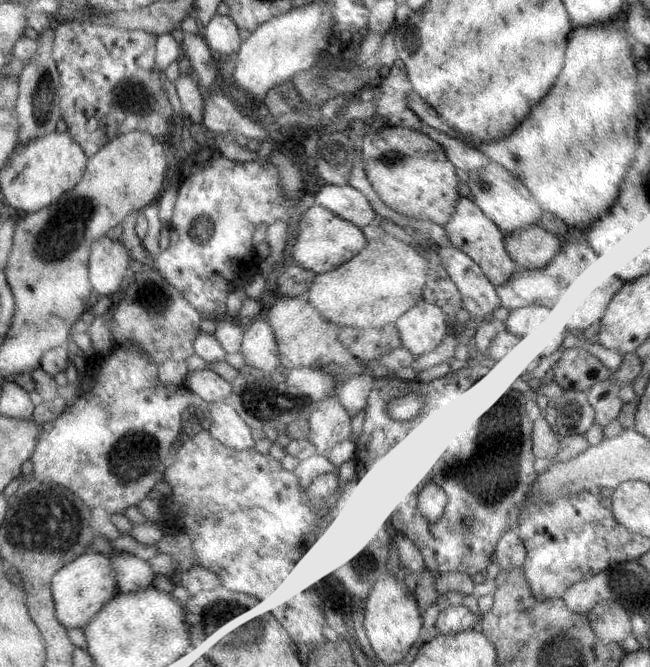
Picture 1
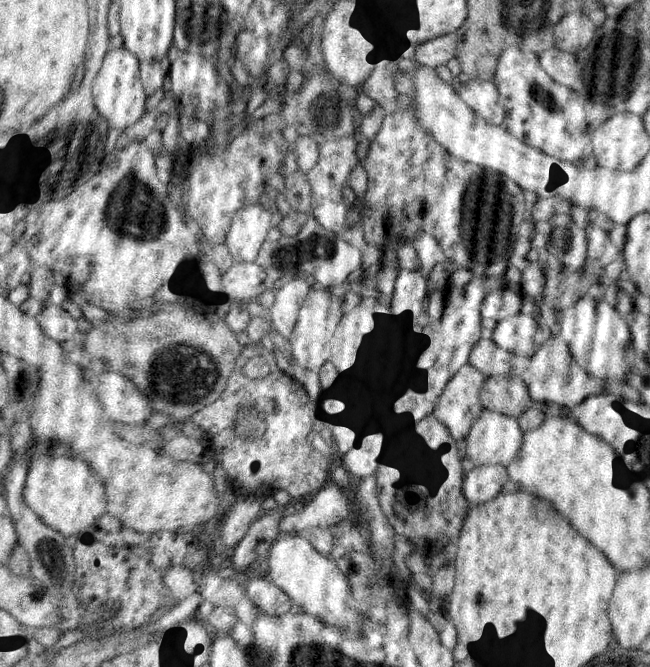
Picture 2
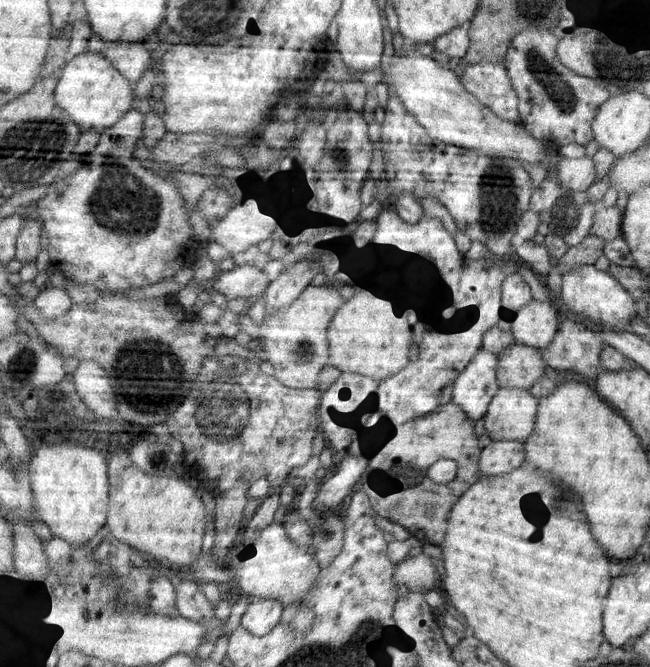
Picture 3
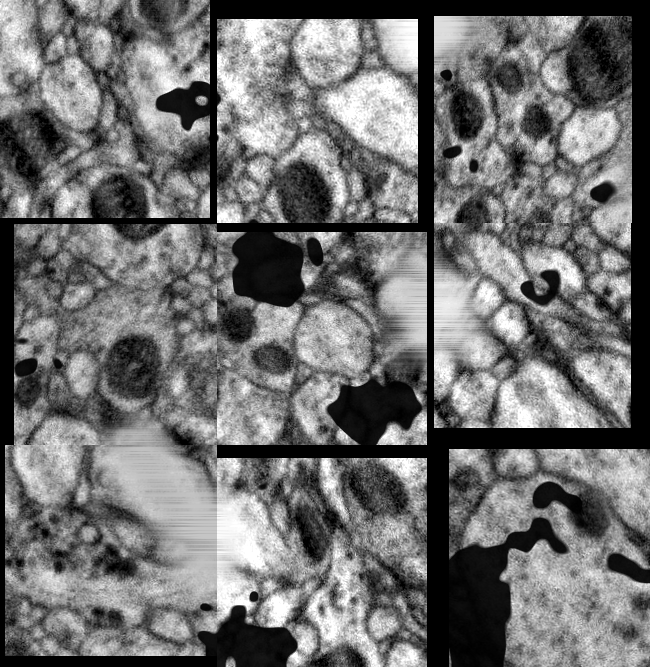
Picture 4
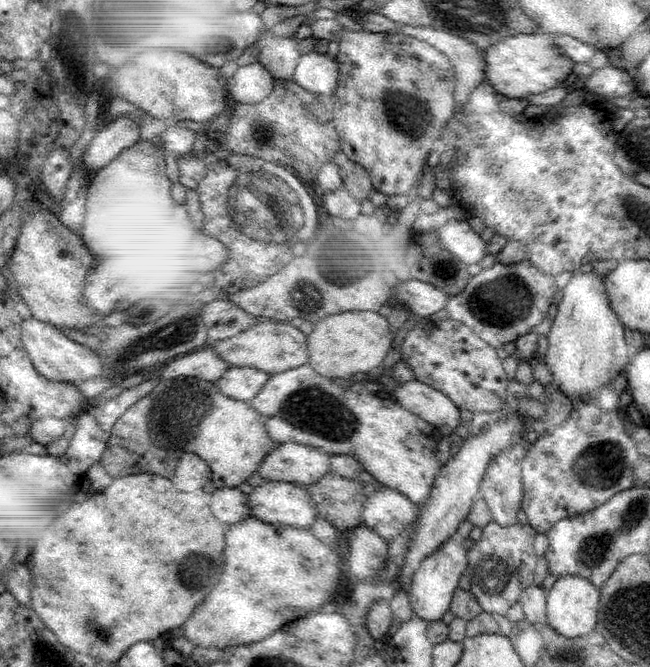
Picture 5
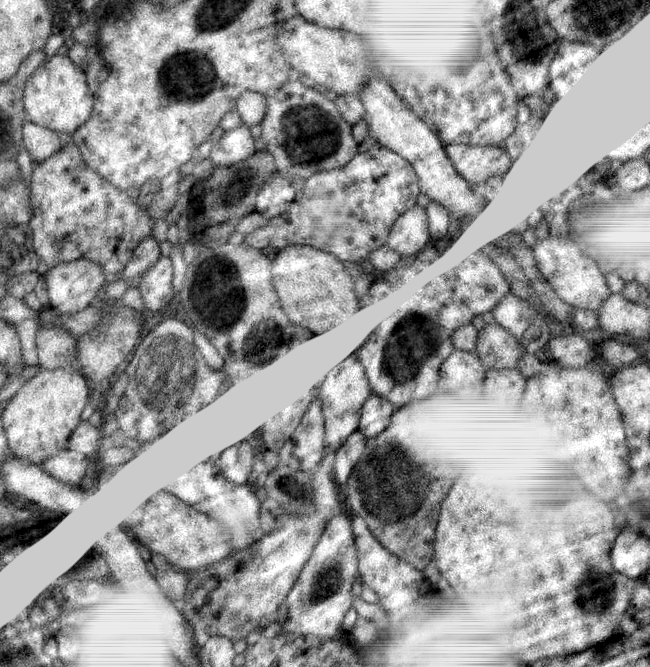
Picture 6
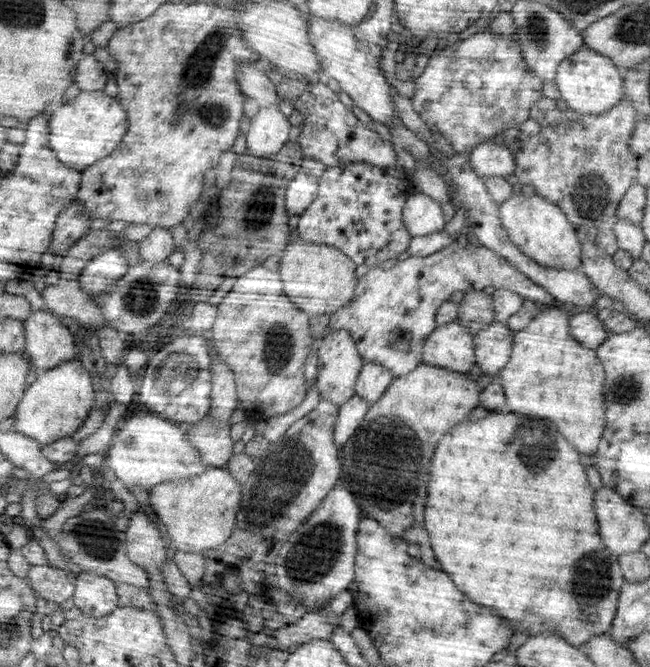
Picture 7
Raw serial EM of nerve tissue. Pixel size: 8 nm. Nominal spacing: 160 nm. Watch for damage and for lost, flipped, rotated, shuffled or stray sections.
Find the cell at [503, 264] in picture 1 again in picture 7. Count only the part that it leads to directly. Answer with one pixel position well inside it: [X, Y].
[450, 346]

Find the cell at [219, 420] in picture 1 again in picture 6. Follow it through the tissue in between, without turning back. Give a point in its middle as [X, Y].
[236, 145]

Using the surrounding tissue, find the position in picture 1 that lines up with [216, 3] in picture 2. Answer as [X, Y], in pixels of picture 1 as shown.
[249, 650]

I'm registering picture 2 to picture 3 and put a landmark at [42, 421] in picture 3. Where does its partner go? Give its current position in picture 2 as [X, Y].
[47, 421]

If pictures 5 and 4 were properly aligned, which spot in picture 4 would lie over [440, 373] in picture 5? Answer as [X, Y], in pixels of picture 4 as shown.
[378, 264]

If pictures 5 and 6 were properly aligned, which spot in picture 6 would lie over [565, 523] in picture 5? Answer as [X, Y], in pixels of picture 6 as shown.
[507, 93]

